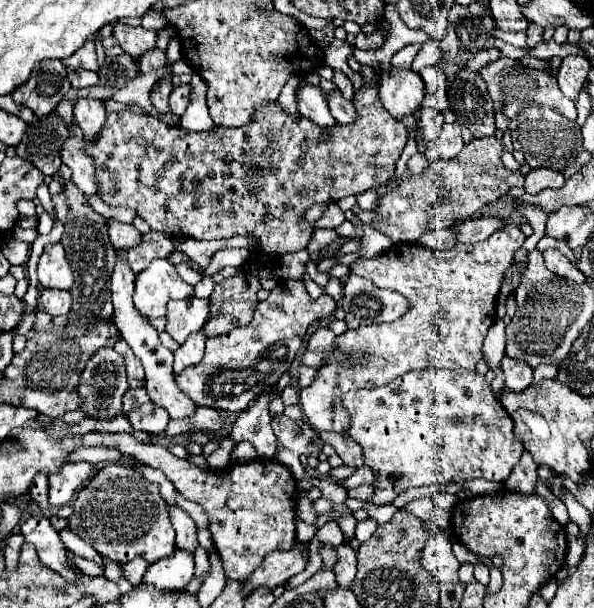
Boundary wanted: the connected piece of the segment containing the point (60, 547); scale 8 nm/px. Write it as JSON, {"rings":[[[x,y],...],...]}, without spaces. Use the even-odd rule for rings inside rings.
{"rings":[[[29,518],[27,522],[21,524],[21,534],[25,542],[31,542],[37,548],[39,560],[47,568],[63,574],[71,582],[77,580],[79,568],[67,558],[67,548],[61,542],[59,532],[51,528],[47,518]]]}

